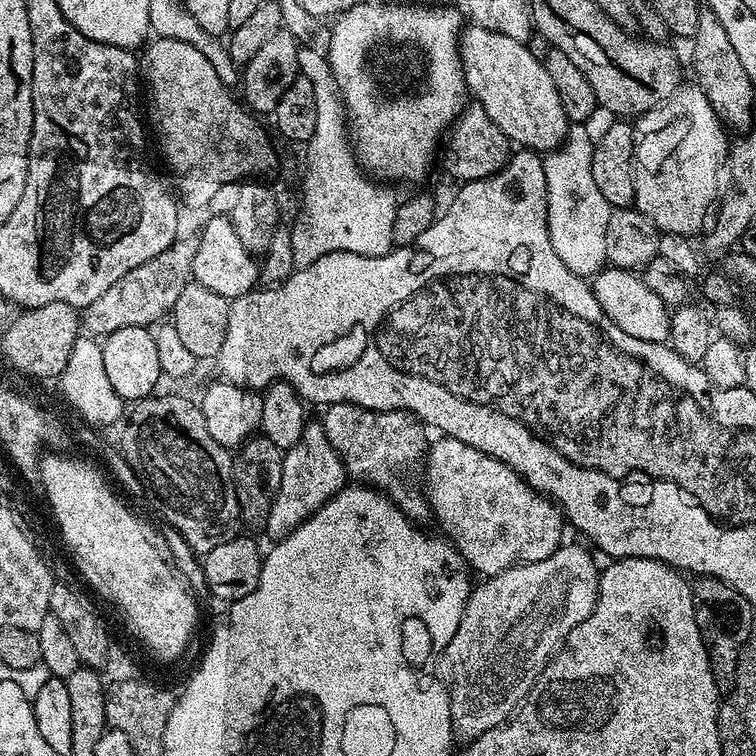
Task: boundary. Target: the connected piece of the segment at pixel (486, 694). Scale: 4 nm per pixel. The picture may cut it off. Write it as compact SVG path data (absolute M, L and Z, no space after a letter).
M567 544L557 548L550 558L542 558L542 562L515 564L502 574L481 579L468 595L458 630L442 653L442 661L448 667L446 687L452 731L459 739L461 736L461 741L477 740L486 730L507 722L524 703L541 670L563 648L570 630L590 618L596 605L600 572L586 549Z

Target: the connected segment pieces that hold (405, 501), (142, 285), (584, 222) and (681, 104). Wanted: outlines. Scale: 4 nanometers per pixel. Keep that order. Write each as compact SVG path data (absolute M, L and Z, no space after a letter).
M330 404L323 409L324 437L334 446L334 450L340 453L344 463L345 473L352 476L353 481L364 486L375 486L383 490L402 510L413 524L417 526L427 525L430 520L428 497L423 491L411 488L400 481L400 476L395 468L404 468L416 460L416 455L423 453L425 425L420 423L418 417L410 412L398 410L370 410L357 404Z
M180 238L169 248L162 250L162 254L130 270L118 282L114 282L114 286L110 286L110 290L106 290L102 298L90 302L83 308L83 331L89 337L103 338L108 333L126 326L142 328L163 321L171 313L174 302L178 302L178 294L182 294L182 290L192 280L192 263L195 253L196 240Z
M569 123L568 135L563 144L552 149L543 157L544 173L546 174L546 194L548 195L548 229L550 242L554 246L554 254L562 252L562 262L574 274L591 278L601 271L606 264L606 222L610 222L610 214L614 211L612 205L602 198L598 185L594 182L592 173L592 149L594 136L588 133L588 124Z
M681 86L665 104L645 112L635 121L632 130L634 134L632 163L636 174L635 208L642 214L646 214L646 218L650 218L661 233L678 234L689 238L695 237L695 232L699 233L705 227L704 219L707 216L709 219L721 195L720 176L722 180L730 151L729 145L727 143L724 145L725 127L710 106L706 94L698 86L691 87Z

